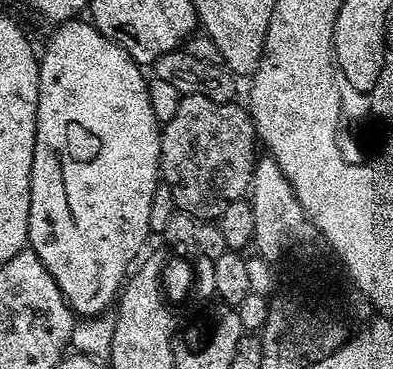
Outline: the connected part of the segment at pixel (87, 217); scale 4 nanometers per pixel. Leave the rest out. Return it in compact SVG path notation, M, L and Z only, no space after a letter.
M85 18L66 20L49 40L49 45L39 56L39 106L37 107L37 129L35 130L35 150L31 162L31 210L29 211L29 243L28 247L43 262L49 271L49 277L57 284L70 308L78 317L100 316L118 299L123 281L130 271L131 265L138 259L137 251L151 236L147 217L151 214L151 194L155 194L159 183L158 164L161 156L162 129L155 118L155 110L151 110L149 97L149 80L144 76L142 65L136 64L115 42L111 42Z

